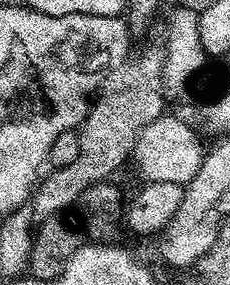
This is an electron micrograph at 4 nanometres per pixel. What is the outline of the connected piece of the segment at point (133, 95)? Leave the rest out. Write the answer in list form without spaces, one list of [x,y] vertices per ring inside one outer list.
[[[160,44],[149,45],[141,54],[130,56],[117,69],[109,72],[109,79],[104,81],[98,89],[93,104],[90,106],[88,115],[81,122],[77,138],[79,139],[79,154],[67,168],[52,168],[46,172],[38,182],[36,189],[31,197],[31,204],[36,216],[48,218],[62,214],[63,209],[73,206],[80,200],[83,191],[89,186],[97,185],[103,180],[108,180],[111,173],[115,172],[130,156],[133,145],[132,141],[136,138],[140,130],[151,123],[157,117],[164,114],[164,105],[167,104],[164,96],[164,48]]]

